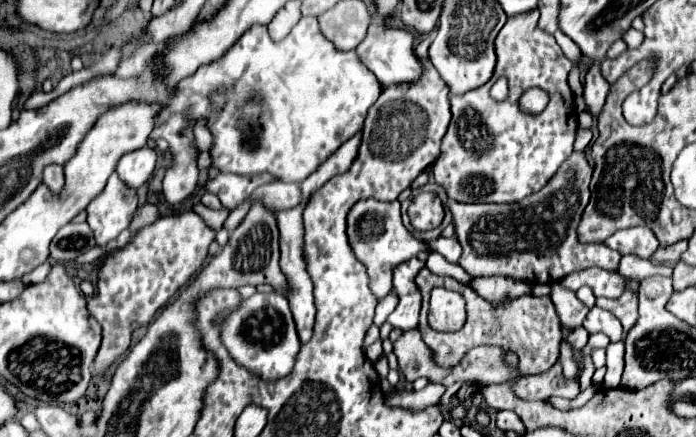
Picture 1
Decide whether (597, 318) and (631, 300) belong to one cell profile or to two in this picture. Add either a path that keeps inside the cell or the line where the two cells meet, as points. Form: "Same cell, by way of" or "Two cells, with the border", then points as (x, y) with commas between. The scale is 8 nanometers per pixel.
Two cells, with the border (596, 305), (606, 309), (606, 311), (610, 311), (610, 313), (613, 313), (618, 318), (618, 321), (622, 324), (624, 337)

